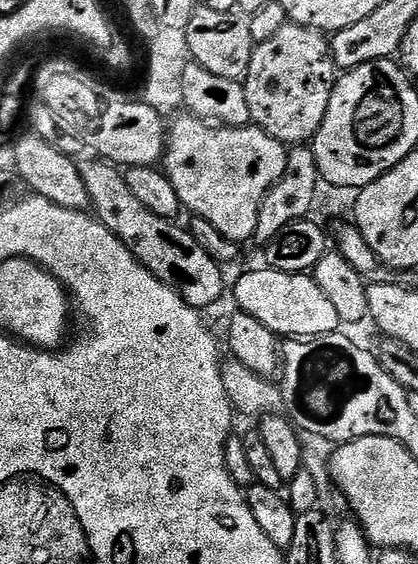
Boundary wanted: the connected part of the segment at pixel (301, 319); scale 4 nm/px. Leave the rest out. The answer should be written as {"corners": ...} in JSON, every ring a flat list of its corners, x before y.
{"corners":[[260,266,247,272,235,284,238,311,253,314,261,326,280,338,316,336,340,331,337,310,317,286,314,275,302,272,282,272,276,268]]}

